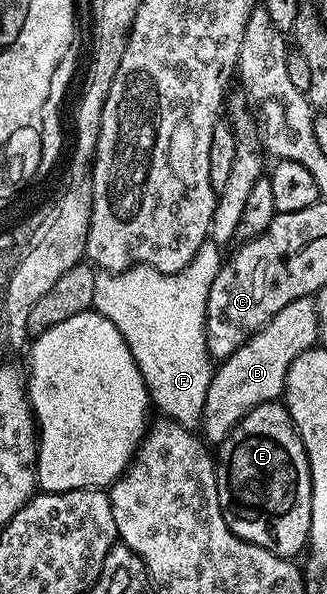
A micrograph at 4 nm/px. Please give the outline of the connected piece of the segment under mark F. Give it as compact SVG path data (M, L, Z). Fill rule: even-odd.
M205 242L181 272L157 272L147 266L133 266L124 272L101 271L94 282L92 308L110 318L110 322L118 326L118 334L126 338L126 346L130 346L130 354L134 354L136 365L148 383L151 403L155 407L157 404L167 419L189 430L195 429L195 424L197 427L203 421L204 403L214 371L213 361L208 354L208 334L204 331L204 320L210 286L220 272L220 252L217 245Z

